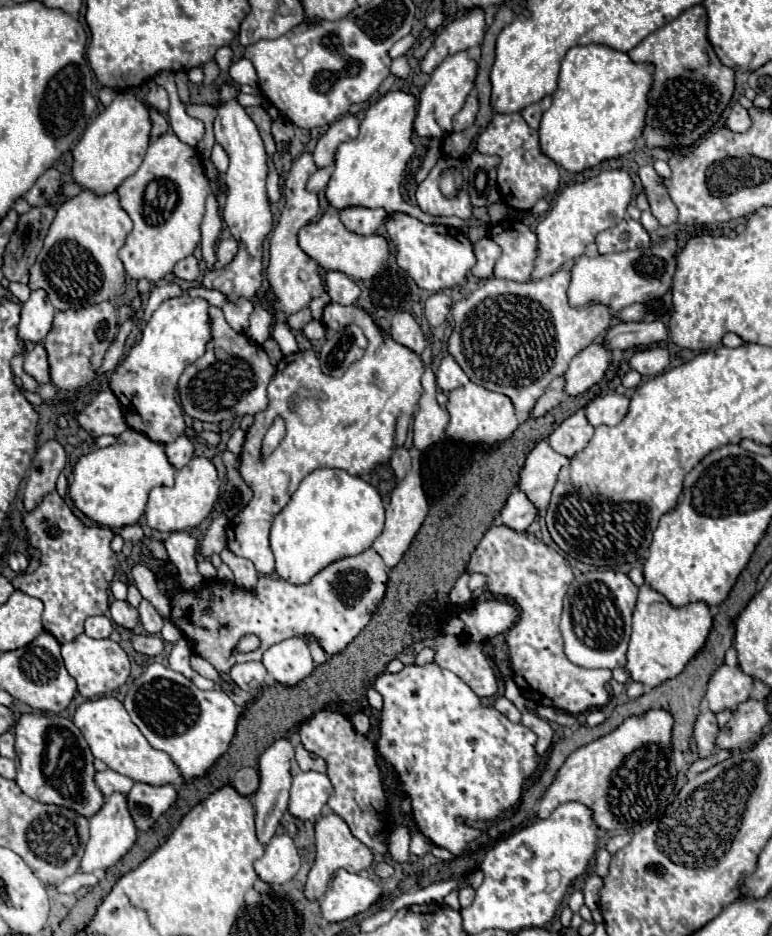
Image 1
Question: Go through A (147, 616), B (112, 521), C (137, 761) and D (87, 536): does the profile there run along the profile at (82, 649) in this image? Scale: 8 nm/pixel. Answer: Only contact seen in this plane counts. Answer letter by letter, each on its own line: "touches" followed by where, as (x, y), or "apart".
A: apart
B: apart
C: touches (101, 696)
D: touches (72, 639)

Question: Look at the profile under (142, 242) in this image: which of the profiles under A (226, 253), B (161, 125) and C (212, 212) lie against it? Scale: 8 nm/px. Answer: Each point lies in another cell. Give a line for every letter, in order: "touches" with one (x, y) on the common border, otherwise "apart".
A: apart
B: touches (160, 135)
C: touches (203, 216)

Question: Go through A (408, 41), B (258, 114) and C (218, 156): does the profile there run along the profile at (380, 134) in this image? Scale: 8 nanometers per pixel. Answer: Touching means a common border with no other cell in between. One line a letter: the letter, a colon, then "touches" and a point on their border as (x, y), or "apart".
A: apart
B: apart
C: apart

